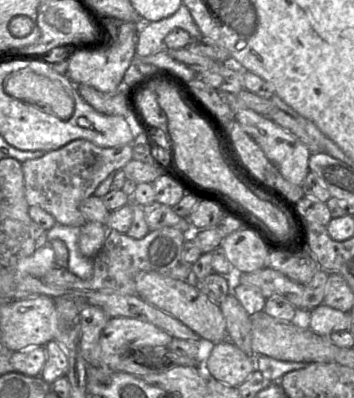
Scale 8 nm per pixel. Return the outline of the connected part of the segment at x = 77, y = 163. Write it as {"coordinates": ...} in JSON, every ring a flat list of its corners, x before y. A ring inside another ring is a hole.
{"coordinates":[[77,139,63,147,47,151,44,156,28,159,22,163,25,197,30,206,39,206,49,212,57,223,82,227,87,221,79,209,80,203,93,195,97,187,114,171,123,169,133,159,133,142,118,147,100,147,94,143]]}

